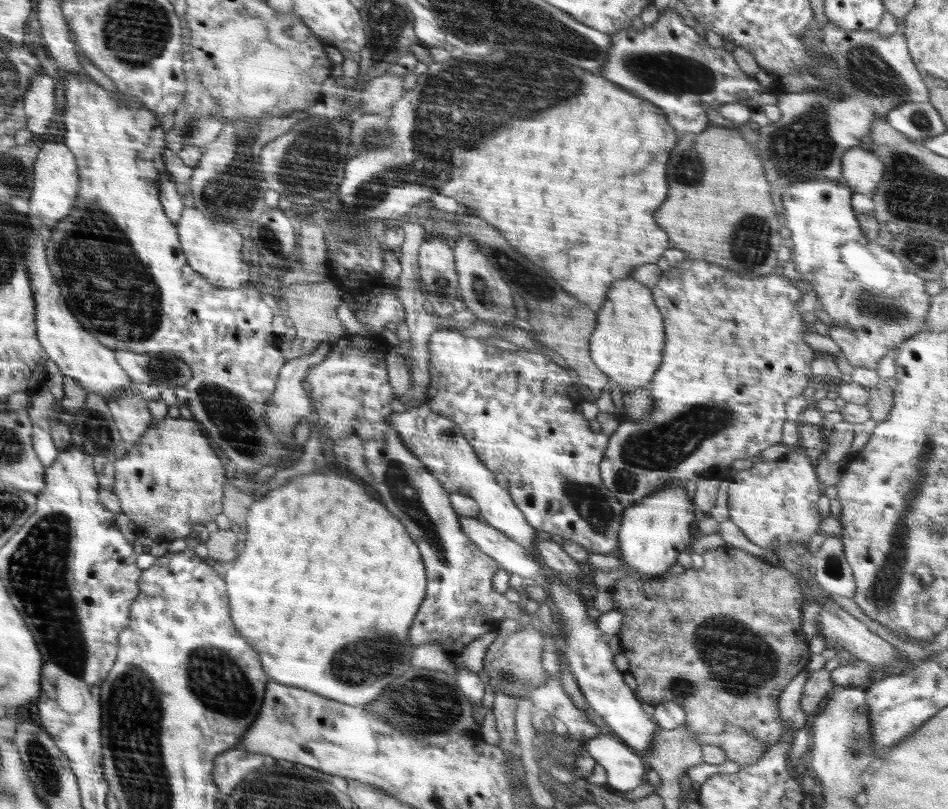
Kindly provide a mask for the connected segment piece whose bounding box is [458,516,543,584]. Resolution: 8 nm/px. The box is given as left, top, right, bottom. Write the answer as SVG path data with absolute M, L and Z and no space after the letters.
M458 516L458 519L462 533L481 552L496 560L500 568L507 570L510 574L532 578L539 584L543 583L542 566L511 538L489 526L479 517Z

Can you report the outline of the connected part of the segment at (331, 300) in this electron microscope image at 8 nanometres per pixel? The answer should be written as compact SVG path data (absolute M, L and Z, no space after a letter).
M329 280L303 284L291 283L283 286L280 292L288 306L286 317L293 323L296 332L294 340L281 340L279 348L285 359L300 358L301 355L316 350L320 342L328 338L339 338L346 333L347 328L338 319L336 312L336 308L342 303L344 292L334 282Z

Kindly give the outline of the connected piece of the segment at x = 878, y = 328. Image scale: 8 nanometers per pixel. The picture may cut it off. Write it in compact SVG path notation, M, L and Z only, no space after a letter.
M808 180L807 182L796 182L795 184L788 184L786 187L782 187L781 192L782 204L784 206L783 214L786 216L786 218L783 218L783 224L791 230L790 240L792 240L792 245L790 246L790 250L792 253L792 265L788 267L790 273L794 274L794 276L798 276L798 272L800 272L802 278L806 278L806 280L812 284L812 288L816 290L816 296L820 298L824 312L826 312L826 314L832 318L832 322L834 322L833 327L829 326L829 328L834 328L834 330L832 330L832 334L830 334L830 330L828 330L828 336L840 345L842 356L845 356L854 368L866 367L876 370L876 365L879 360L888 354L890 350L898 348L906 339L923 331L926 313L928 313L928 309L930 309L930 294L926 292L926 280L904 268L904 266L900 264L900 259L898 259L891 250L878 245L876 241L868 240L868 238L864 236L858 219L856 218L856 212L852 208L852 204L850 204L853 192L843 181Z

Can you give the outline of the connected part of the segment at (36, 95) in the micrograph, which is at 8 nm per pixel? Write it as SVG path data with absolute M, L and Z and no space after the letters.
M41 74L31 80L28 90L24 93L24 107L28 116L28 130L34 140L41 143L44 134L55 114L55 83L48 74Z

